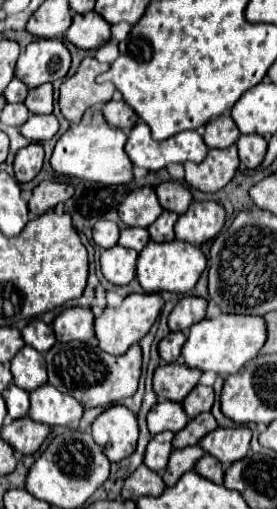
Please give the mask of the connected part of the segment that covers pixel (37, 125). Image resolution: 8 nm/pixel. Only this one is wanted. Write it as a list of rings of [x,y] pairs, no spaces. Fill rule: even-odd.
[[[30,115],[30,119],[20,127],[20,133],[34,143],[52,139],[58,133],[58,119],[50,115]]]

